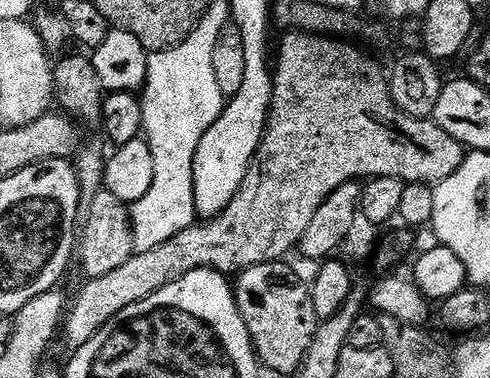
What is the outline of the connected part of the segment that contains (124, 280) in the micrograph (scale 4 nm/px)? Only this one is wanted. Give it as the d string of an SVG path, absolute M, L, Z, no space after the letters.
M289 30L289 33L281 40L281 58L277 62L277 72L275 68L275 77L273 79L273 107L269 114L269 127L265 129L265 137L261 140L261 145L256 156L253 157L253 165L249 168L249 173L243 182L243 186L239 190L239 194L235 194L235 198L229 203L227 210L223 210L218 216L212 217L208 222L201 222L194 227L183 230L179 234L175 234L175 238L167 238L167 242L159 242L159 246L154 246L152 250L147 250L146 252L134 251L133 256L127 258L127 262L123 262L123 266L119 266L119 270L111 270L111 274L103 274L102 276L86 279L84 281L86 284L82 286L81 294L78 296L77 302L74 306L72 303L71 309L68 311L67 317L63 322L63 340L65 336L66 342L71 346L70 349L76 350L84 346L87 342L91 342L91 338L95 338L95 334L99 334L99 330L103 330L103 326L107 326L107 322L111 322L119 313L127 310L127 306L135 306L135 302L143 302L143 298L151 298L151 294L163 290L163 286L171 286L171 282L175 282L187 274L191 274L195 270L199 270L200 268L214 268L216 272L240 274L251 266L284 261L286 259L285 255L287 255L292 248L294 251L294 249L300 245L303 234L307 234L307 228L311 226L311 220L315 218L319 206L323 206L323 202L328 196L335 194L335 190L339 190L339 186L361 182L366 178L375 176L399 178L405 181L406 184L428 184L430 186L436 186L444 182L447 178L451 178L451 174L455 174L455 170L459 170L459 166L465 161L467 155L465 145L459 143L455 138L451 138L451 134L447 134L447 130L443 130L432 119L426 118L420 120L414 116L407 115L406 112L401 110L395 101L393 101L391 80L387 75L386 69L384 72L367 53L360 52L356 46L358 47L356 43L346 42L341 38L312 36L309 32Z

